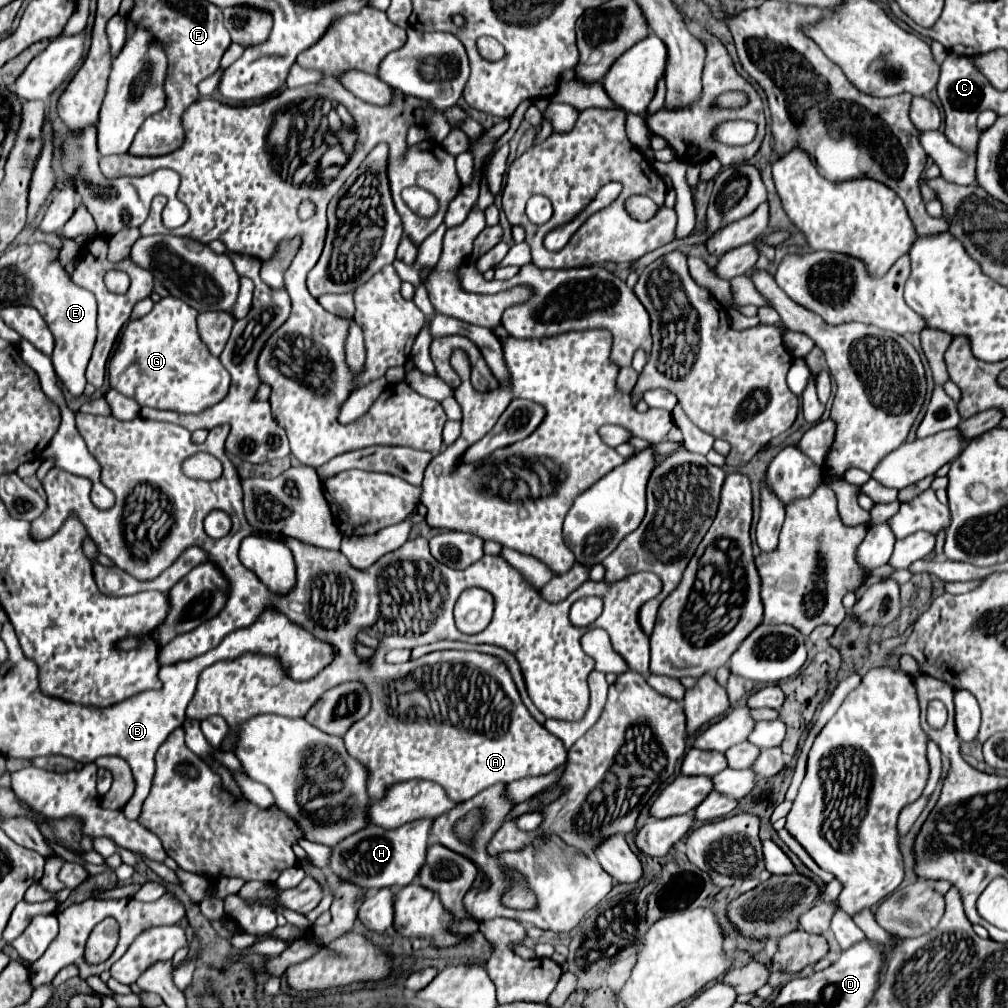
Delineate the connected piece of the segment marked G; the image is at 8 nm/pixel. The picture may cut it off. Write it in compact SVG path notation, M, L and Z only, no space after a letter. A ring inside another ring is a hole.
M166 296L140 320L130 320L108 366L108 380L114 390L136 400L140 406L200 414L222 402L230 380L222 362L206 350L196 330L198 312L186 302Z

